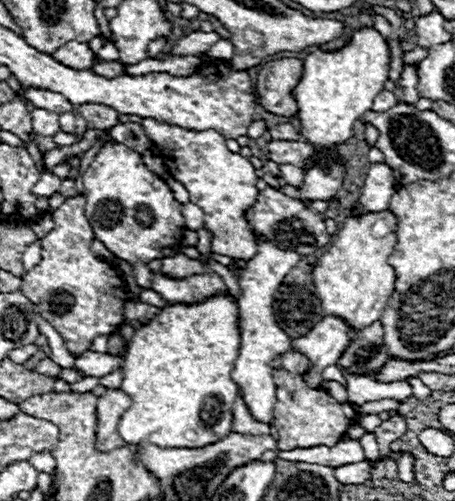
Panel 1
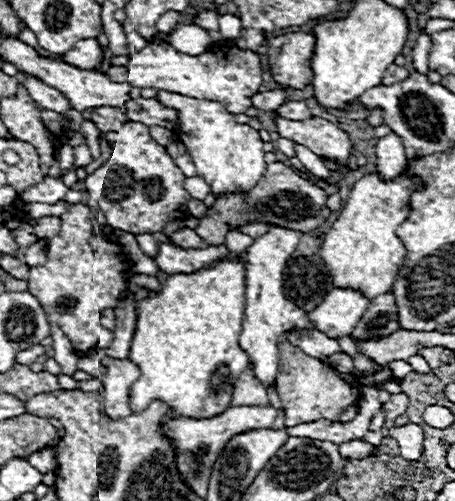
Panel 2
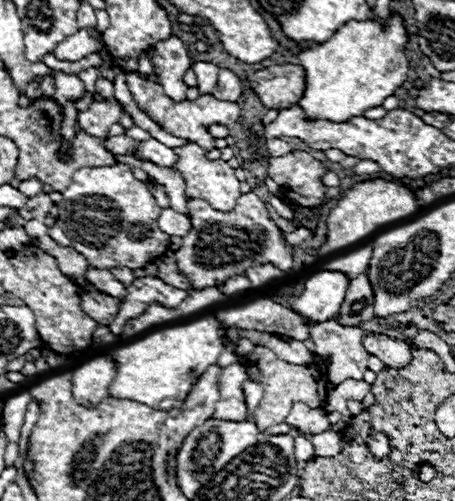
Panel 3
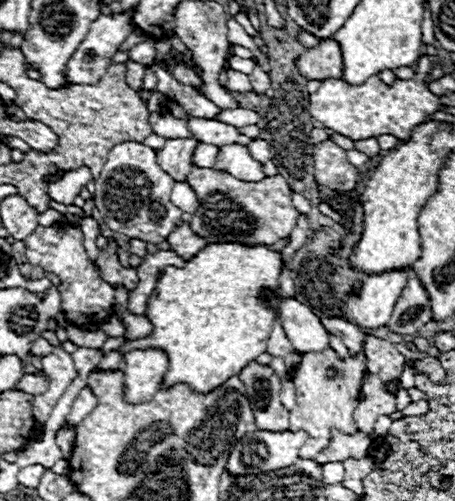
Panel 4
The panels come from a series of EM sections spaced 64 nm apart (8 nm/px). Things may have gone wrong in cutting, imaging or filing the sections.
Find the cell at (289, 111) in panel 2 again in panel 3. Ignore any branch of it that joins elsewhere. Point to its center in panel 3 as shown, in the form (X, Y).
(276, 148)

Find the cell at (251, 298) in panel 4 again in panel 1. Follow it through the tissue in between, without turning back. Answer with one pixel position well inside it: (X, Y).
(179, 368)

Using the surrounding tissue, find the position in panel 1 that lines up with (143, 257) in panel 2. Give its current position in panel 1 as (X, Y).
(138, 283)

